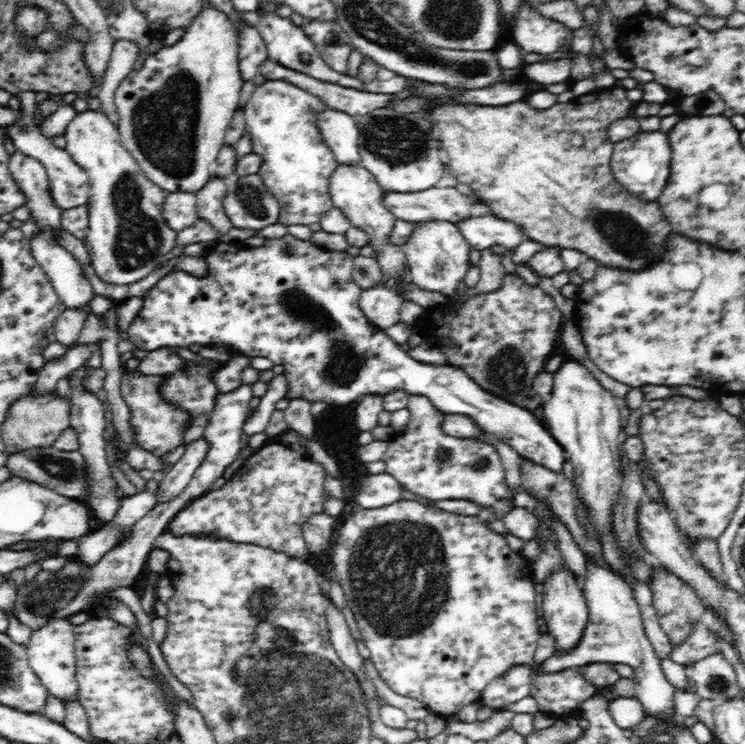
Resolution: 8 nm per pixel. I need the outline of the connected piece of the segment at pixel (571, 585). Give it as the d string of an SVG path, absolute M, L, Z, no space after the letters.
M564 567L554 569L543 584L543 591L539 597L540 612L547 624L543 629L556 639L556 653L569 651L574 648L582 638L583 630L589 619L589 610L585 601L580 580L574 576L570 569Z

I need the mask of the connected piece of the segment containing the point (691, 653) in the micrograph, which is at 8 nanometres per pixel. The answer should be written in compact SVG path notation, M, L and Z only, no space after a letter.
M700 620L694 623L693 631L673 648L670 658L675 663L688 665L716 651L718 651L716 635Z

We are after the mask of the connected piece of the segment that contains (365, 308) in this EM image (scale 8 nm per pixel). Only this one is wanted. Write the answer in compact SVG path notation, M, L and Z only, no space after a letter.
M372 286L363 289L359 296L359 305L368 322L376 329L385 330L400 321L402 297L386 286Z

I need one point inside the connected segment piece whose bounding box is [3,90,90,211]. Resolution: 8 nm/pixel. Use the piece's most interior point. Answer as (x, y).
(69, 185)

